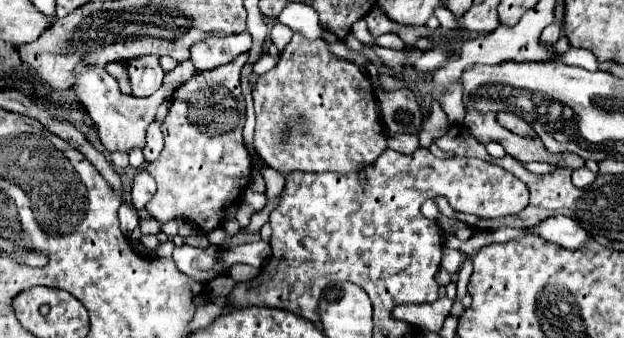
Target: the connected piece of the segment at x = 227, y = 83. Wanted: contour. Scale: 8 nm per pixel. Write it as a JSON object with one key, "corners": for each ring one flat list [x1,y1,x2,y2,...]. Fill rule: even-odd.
{"corners":[[234,59,218,69,198,71,190,81,180,85,180,93,184,93,184,89,196,89,196,91,192,91,188,95,174,93,172,109,166,115,164,125,162,125,164,149,162,149,160,157,156,161,148,163,148,167,146,167,148,173,158,183,158,191,152,197,152,201,146,205,146,209,160,223,166,223,176,217,186,217,194,225,198,225,198,229,208,233,220,225,222,209,236,203,242,195,240,191,244,189,244,185,250,183,250,177,248,177,250,175,250,155,242,141,244,99,242,99,242,91,240,91,240,71,246,61,248,59],[194,93,206,93,206,95,210,95,210,99,200,99,202,95,194,95]]}

